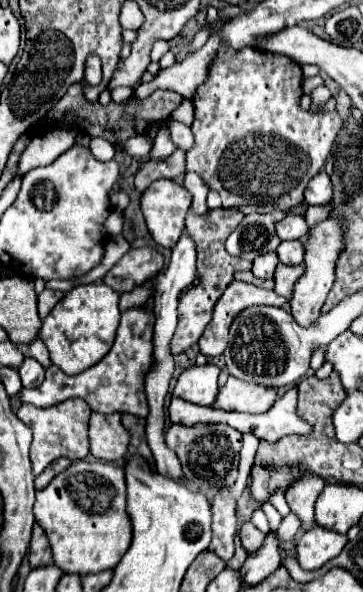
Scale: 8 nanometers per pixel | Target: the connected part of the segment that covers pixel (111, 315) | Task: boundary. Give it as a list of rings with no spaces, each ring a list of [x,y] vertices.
[[[102,282],[76,286],[66,292],[64,298],[52,308],[52,314],[42,320],[40,328],[40,338],[50,352],[52,364],[66,374],[78,374],[98,364],[114,344],[116,328],[120,324],[118,298],[120,294]]]

